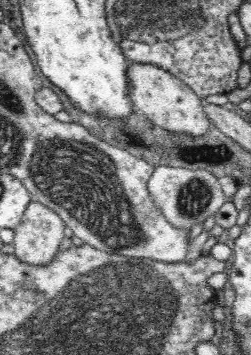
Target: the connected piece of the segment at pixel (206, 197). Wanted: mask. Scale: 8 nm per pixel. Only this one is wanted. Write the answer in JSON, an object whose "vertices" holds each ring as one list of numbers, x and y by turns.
{"vertices":[[158,166,155,167,148,181,148,191,152,201,155,202,155,207,165,217,165,221,170,221,170,224,176,226,177,229,190,231,192,225,205,221,224,203,234,201,234,194,226,195,218,180,219,178,204,168]]}

